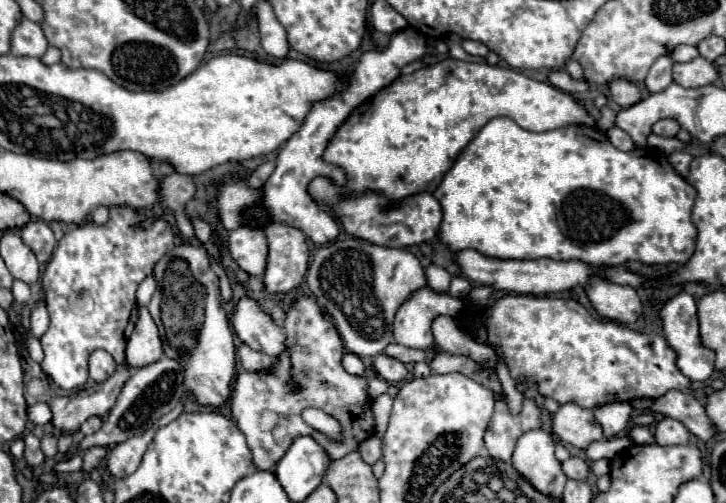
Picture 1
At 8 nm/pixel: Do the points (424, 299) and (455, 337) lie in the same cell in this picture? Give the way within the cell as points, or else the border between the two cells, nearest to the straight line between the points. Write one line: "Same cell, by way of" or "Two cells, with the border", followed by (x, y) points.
Two cells, with the border (434, 345), (434, 338), (431, 326), (433, 320), (435, 319), (435, 316), (449, 315), (452, 317), (456, 317)

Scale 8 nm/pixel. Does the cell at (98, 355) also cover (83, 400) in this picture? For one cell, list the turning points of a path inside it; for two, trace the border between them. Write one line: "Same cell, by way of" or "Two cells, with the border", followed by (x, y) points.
Two cells, with the border (91, 383), (104, 382), (107, 378), (110, 378), (120, 367)

